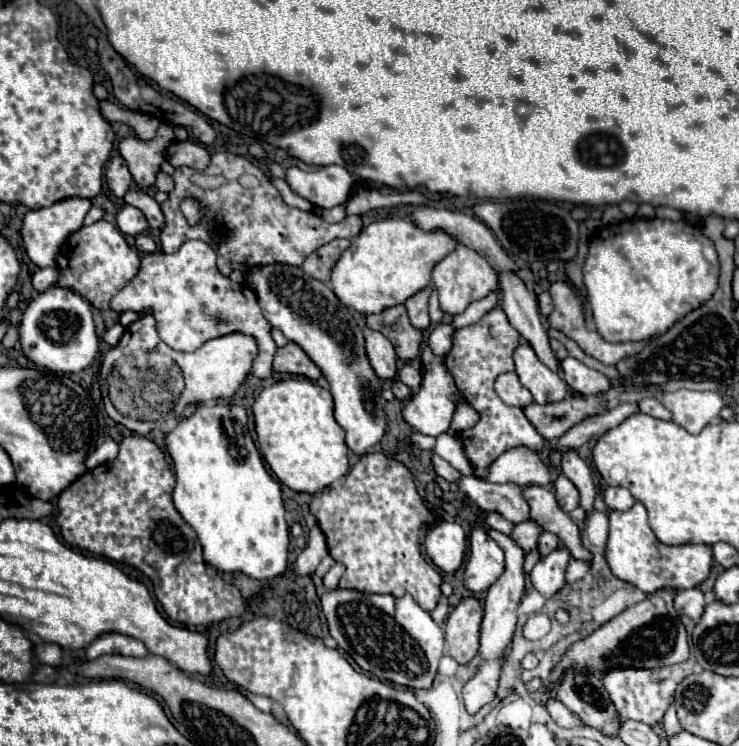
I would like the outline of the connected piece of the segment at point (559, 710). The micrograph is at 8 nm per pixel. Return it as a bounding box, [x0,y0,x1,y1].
[543,697,585,729]

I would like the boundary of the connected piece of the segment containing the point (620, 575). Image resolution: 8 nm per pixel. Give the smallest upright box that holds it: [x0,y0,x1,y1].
[605,501,713,595]

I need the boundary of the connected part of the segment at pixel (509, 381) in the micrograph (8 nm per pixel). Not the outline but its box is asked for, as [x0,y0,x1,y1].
[495,373,533,407]

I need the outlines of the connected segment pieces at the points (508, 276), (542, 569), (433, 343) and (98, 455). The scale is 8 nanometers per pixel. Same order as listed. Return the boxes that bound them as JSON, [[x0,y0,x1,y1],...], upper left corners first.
[[499,273,559,371],[529,547,571,597],[429,321,455,357],[87,439,119,469]]

